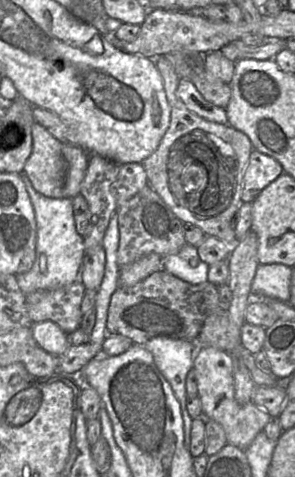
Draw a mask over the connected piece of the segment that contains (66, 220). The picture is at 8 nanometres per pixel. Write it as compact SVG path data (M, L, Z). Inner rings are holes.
M17 173L31 200L36 221L36 255L31 269L16 275L19 288L24 295L39 290L61 288L77 281L84 259L84 241L75 228L72 199L53 199L38 193L27 176Z

